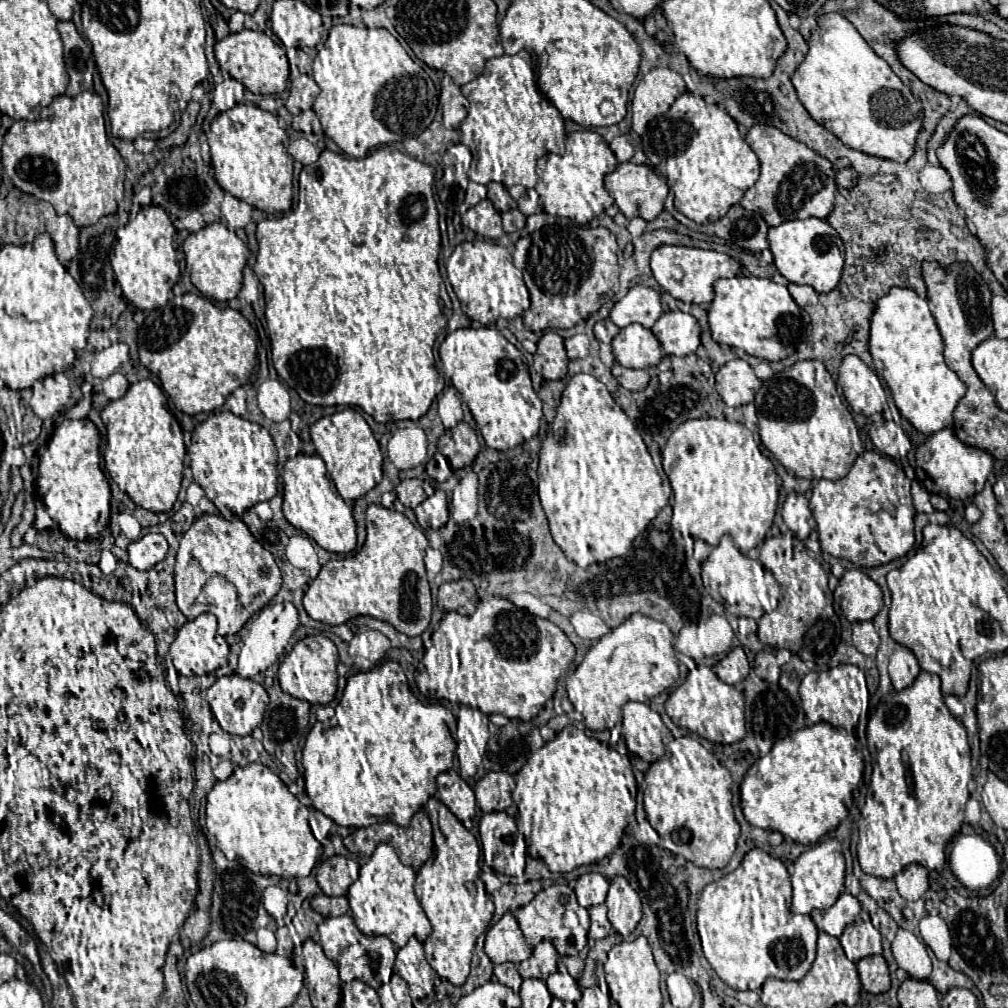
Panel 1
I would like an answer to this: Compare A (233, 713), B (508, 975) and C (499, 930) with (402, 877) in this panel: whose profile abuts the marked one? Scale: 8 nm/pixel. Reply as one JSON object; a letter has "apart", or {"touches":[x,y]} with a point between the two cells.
{"A":"apart","B":"apart","C":"apart"}

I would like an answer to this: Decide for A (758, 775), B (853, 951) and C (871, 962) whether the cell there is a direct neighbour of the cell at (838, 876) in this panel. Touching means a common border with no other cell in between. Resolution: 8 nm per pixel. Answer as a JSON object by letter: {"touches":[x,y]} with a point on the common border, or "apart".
{"A":{"touches":[817,842]},"B":"apart","C":"apart"}

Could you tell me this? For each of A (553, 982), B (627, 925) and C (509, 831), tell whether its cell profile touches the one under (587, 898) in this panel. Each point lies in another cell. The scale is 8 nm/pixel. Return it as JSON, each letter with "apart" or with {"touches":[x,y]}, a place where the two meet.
{"A":"apart","B":{"touches":[607,891]},"C":"apart"}

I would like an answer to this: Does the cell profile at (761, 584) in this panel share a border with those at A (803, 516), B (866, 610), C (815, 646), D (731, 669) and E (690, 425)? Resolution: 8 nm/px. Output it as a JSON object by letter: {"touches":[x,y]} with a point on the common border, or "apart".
{"A":"apart","B":"apart","C":{"touches":[776,582]},"D":"apart","E":{"touches":[734,543]}}

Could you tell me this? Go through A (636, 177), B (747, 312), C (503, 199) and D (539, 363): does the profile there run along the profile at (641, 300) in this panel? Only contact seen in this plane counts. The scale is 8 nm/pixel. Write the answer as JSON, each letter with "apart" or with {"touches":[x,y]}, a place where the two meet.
{"A":"apart","B":"apart","C":"apart","D":"apart"}

